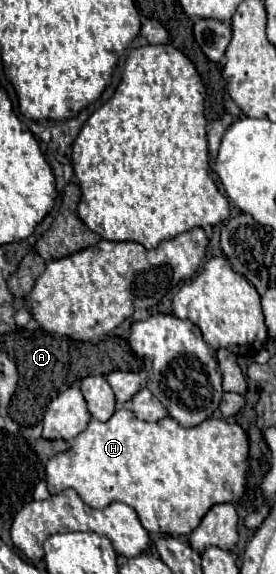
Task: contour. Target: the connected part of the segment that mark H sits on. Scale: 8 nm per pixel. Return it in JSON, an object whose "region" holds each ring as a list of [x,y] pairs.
{"region":[[[119,408],[107,422],[91,420],[87,430],[69,442],[69,450],[55,454],[45,466],[45,478],[49,494],[59,494],[65,488],[73,488],[83,502],[93,508],[123,502],[137,512],[147,532],[187,536],[199,526],[201,518],[213,504],[245,502],[247,452],[247,434],[239,424],[209,418],[199,426],[183,428],[171,416],[157,422],[141,422],[133,412]]]}

